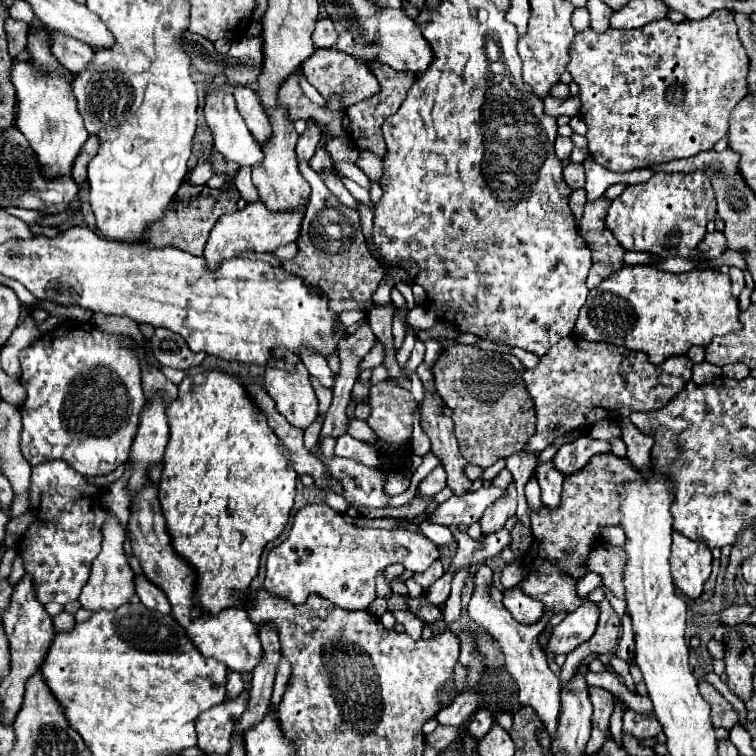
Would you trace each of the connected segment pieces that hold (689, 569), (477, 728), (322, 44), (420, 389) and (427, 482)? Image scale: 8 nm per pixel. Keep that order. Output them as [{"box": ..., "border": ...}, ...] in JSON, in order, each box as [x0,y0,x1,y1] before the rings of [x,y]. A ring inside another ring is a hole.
[{"box":[672,532,712,600],"border":[[[680,532],[672,534],[672,580],[674,586],[690,600],[700,598],[704,582],[710,576],[712,554],[702,542],[694,542]]]},{"box":[468,708,494,738],"border":[[[478,708],[478,714],[470,720],[468,730],[470,730],[470,734],[474,734],[476,738],[482,738],[482,736],[490,730],[492,722],[494,722],[494,720],[492,720],[492,712],[486,710],[486,708]]]},{"box":[312,18,336,48],"border":[[[322,18],[318,20],[316,24],[316,30],[312,34],[312,40],[314,40],[314,46],[316,48],[332,48],[336,44],[336,28],[334,28],[334,22],[332,18]]]},{"box":[410,374,424,408],"border":[[[410,374],[410,380],[412,382],[410,392],[414,396],[416,402],[418,402],[418,408],[419,408],[420,404],[422,404],[422,400],[424,400],[424,387],[417,374]]]},{"box":[418,464,446,496],"border":[[[442,464],[436,466],[419,484],[418,488],[424,496],[434,496],[444,488],[446,482],[446,472]]]}]

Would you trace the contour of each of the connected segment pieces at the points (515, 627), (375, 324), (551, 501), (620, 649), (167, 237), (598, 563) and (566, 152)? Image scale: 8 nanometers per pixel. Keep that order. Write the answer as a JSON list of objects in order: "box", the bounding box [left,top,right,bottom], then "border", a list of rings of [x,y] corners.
[{"box":[468,564,560,738],"border":[[[482,564],[476,570],[472,580],[474,580],[474,592],[472,592],[472,598],[470,598],[470,604],[468,604],[470,618],[482,630],[486,630],[492,638],[496,638],[496,642],[500,644],[500,648],[506,656],[506,670],[510,672],[510,676],[516,680],[516,684],[520,688],[520,704],[532,706],[536,710],[538,718],[542,720],[546,732],[554,738],[554,728],[558,728],[558,714],[560,714],[560,682],[554,676],[554,672],[548,668],[546,654],[544,654],[542,646],[538,644],[540,632],[546,628],[554,613],[552,610],[548,610],[541,620],[532,624],[532,626],[524,626],[520,622],[514,622],[510,612],[500,602],[494,602],[490,598],[492,570],[486,564]]]},{"box":[368,304,400,381],"border":[[[388,304],[385,306],[374,307],[368,312],[369,325],[382,343],[385,349],[383,364],[388,368],[388,378],[397,381],[397,369],[400,369],[395,357],[394,337],[392,334],[392,319],[395,305]]]},{"box":[536,460,564,508],"border":[[[548,460],[548,462],[540,462],[536,466],[536,478],[538,478],[538,484],[542,488],[542,504],[554,508],[558,506],[560,502],[560,492],[562,492],[562,482],[564,482],[564,476],[558,474],[558,470],[554,470],[554,462]]]},{"box":[616,612,634,660],"border":[[[625,612],[621,619],[622,624],[622,636],[617,646],[616,656],[622,660],[626,660],[627,657],[633,658],[634,656],[634,635],[632,630],[632,622],[629,614]]]},{"box":[148,184,240,256],"border":[[[182,184],[182,192],[176,192],[174,200],[168,206],[168,212],[164,216],[164,222],[158,226],[152,226],[148,244],[154,248],[164,248],[164,246],[174,246],[180,248],[188,254],[196,254],[202,256],[202,250],[208,242],[208,234],[212,230],[212,226],[216,224],[216,220],[228,212],[236,210],[236,202],[240,200],[238,190],[220,190],[220,188],[210,188],[206,184],[196,186],[196,184]]]},{"box":[588,544,626,600],"border":[[[602,544],[600,548],[594,548],[588,558],[588,568],[604,578],[604,586],[610,588],[610,592],[624,600],[624,586],[622,586],[622,574],[626,570],[626,552],[616,546]]]},{"box":[556,136,574,160],"border":[[[558,136],[558,138],[556,138],[556,156],[558,156],[560,160],[568,160],[572,148],[574,148],[574,144],[572,144],[570,138],[564,138],[564,136]]]}]

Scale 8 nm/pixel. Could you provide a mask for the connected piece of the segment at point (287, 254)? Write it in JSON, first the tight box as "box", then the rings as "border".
{"box":[274,242,298,264],"border":[[[290,242],[290,244],[286,244],[286,246],[282,246],[280,250],[274,252],[274,256],[278,258],[280,264],[286,262],[286,260],[290,260],[290,258],[294,258],[296,254],[298,254],[298,242]]]}

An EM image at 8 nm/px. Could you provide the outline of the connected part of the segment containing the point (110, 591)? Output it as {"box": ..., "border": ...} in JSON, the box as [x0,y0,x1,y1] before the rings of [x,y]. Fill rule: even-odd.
{"box":[80,520,136,612],"border":[[[110,520],[102,526],[104,532],[104,540],[102,540],[102,552],[98,554],[98,558],[92,562],[92,572],[90,578],[86,582],[86,586],[82,588],[80,594],[80,604],[82,608],[90,610],[90,612],[98,612],[98,610],[116,610],[122,604],[128,604],[132,594],[136,594],[134,590],[134,572],[128,564],[128,556],[122,550],[122,542],[124,542],[124,530],[120,526],[118,520]]]}

